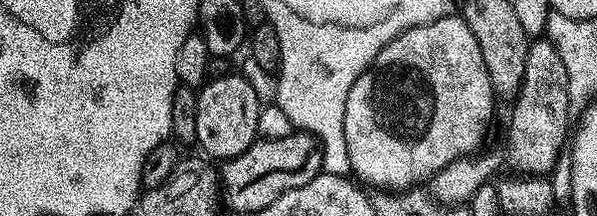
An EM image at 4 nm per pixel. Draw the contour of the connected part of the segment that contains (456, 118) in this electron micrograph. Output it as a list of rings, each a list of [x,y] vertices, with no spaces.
[[[462,17],[442,18],[424,26],[409,28],[404,34],[394,38],[375,57],[373,64],[361,75],[357,84],[353,84],[353,88],[349,88],[349,100],[345,100],[345,144],[349,148],[349,160],[354,177],[360,183],[372,182],[375,188],[397,190],[413,188],[418,184],[426,183],[441,168],[445,168],[445,164],[458,158],[464,158],[466,154],[476,153],[484,145],[484,143],[482,144],[483,133],[486,132],[487,125],[490,124],[491,117],[495,114],[495,101],[497,101],[497,95],[491,87],[489,72],[485,68],[481,48],[477,45],[477,36],[473,36],[473,32],[469,32],[469,24],[465,24]]]

